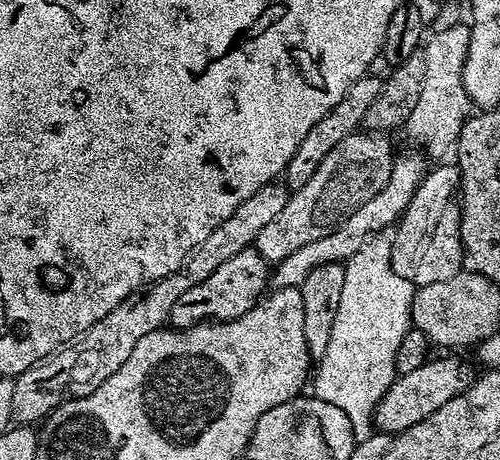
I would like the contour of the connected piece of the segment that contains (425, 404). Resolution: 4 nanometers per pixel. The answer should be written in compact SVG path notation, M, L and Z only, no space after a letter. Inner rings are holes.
M435 359L420 365L411 373L398 374L393 380L391 389L383 393L379 405L373 414L373 422L378 432L390 437L410 429L425 417L430 417L435 410L442 408L447 401L463 393L475 380L474 364L464 363L461 359ZM473 366L473 367L472 367Z

